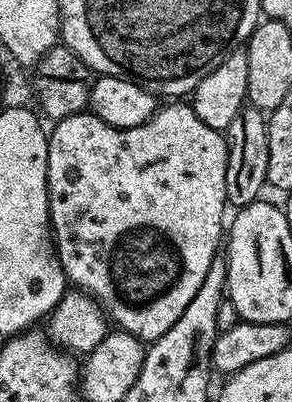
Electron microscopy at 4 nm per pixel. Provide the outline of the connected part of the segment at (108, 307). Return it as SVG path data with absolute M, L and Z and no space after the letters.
M170 102L167 106L159 107L150 120L140 126L131 128L113 128L96 118L89 111L77 112L57 121L48 132L48 174L46 185L50 195L50 226L54 238L54 246L58 254L58 261L67 281L75 289L81 289L87 295L94 297L101 305L102 311L119 329L132 334L137 340L153 342L159 340L169 328L184 314L188 302L196 298L196 292L204 283L204 276L208 274L208 266L212 266L214 257L219 255L218 243L224 240L224 220L222 215L228 209L226 198L226 167L228 154L226 153L226 137L223 133L212 130L212 126L204 126L194 112L193 107L186 102Z

